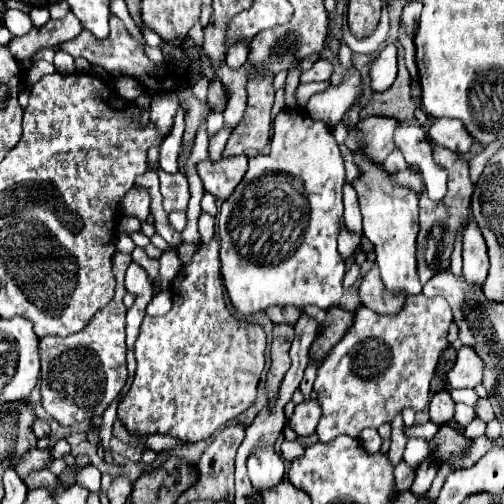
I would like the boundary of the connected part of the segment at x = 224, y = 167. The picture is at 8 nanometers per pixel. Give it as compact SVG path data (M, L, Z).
M235 156L229 160L221 158L219 162L203 160L197 164L197 172L205 184L205 190L221 200L225 200L225 196L229 196L229 192L233 192L233 188L241 182L245 168L247 156Z

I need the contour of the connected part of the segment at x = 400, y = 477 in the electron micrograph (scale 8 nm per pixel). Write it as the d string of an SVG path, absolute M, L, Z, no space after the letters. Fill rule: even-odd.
M401 460L397 466L395 466L395 482L397 482L397 490L411 490L413 482L415 482L415 474L417 474L417 468L409 466L405 460Z

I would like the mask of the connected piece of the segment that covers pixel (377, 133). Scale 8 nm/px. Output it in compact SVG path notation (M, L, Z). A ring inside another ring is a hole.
M369 116L359 122L359 128L363 130L363 152L375 162L383 162L387 154L395 150L393 132L397 128L397 118L387 116Z

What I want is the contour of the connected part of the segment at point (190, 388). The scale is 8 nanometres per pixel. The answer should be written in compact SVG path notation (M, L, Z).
M213 236L209 244L199 244L197 252L193 254L193 258L189 260L189 264L183 264L181 270L177 272L177 276L173 278L171 282L171 294L173 294L173 308L165 314L165 316L157 316L157 318L145 318L143 324L141 324L141 334L135 342L135 358L137 358L137 368L135 368L135 380L131 384L131 390L127 392L125 400L119 404L117 408L117 418L119 422L125 426L125 430L129 434L135 434L135 436L147 436L147 434L169 434L173 438L179 438L179 440L189 440L189 442L199 442L199 440L207 440L209 436L213 436L213 432L224 425L229 420L239 416L241 413L247 410L249 406L253 406L257 395L257 384L259 384L259 376L261 376L261 370L265 366L265 344L267 344L267 338L265 338L265 332L259 324L251 324L247 320L241 320L241 318L235 318L227 306L225 306L225 300L223 300L223 288L221 288L221 274L219 274L219 238Z

